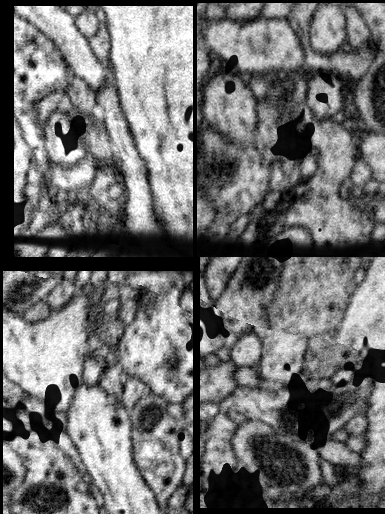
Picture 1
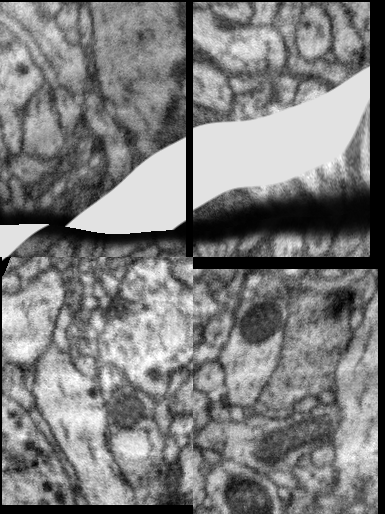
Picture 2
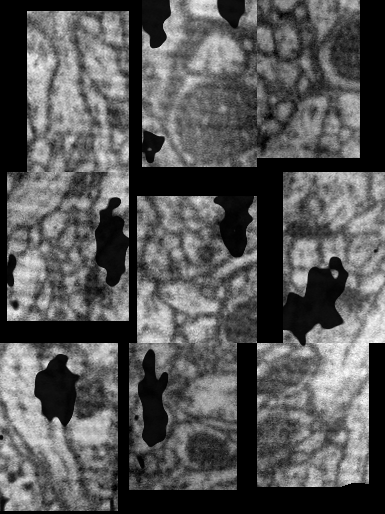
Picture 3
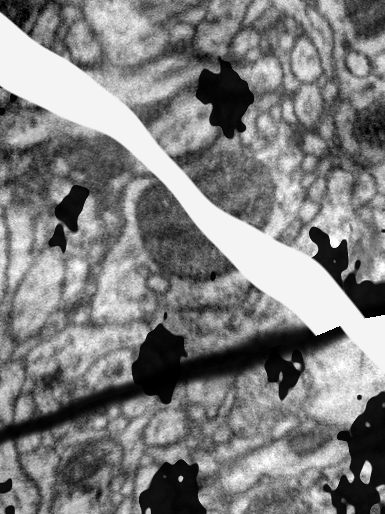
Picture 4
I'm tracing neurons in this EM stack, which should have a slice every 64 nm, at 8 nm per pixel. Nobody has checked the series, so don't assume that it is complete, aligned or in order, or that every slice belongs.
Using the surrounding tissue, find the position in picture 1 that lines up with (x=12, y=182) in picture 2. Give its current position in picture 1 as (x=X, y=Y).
(x=36, y=180)

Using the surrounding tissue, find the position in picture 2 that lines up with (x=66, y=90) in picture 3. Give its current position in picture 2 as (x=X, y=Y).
(x=41, y=105)

